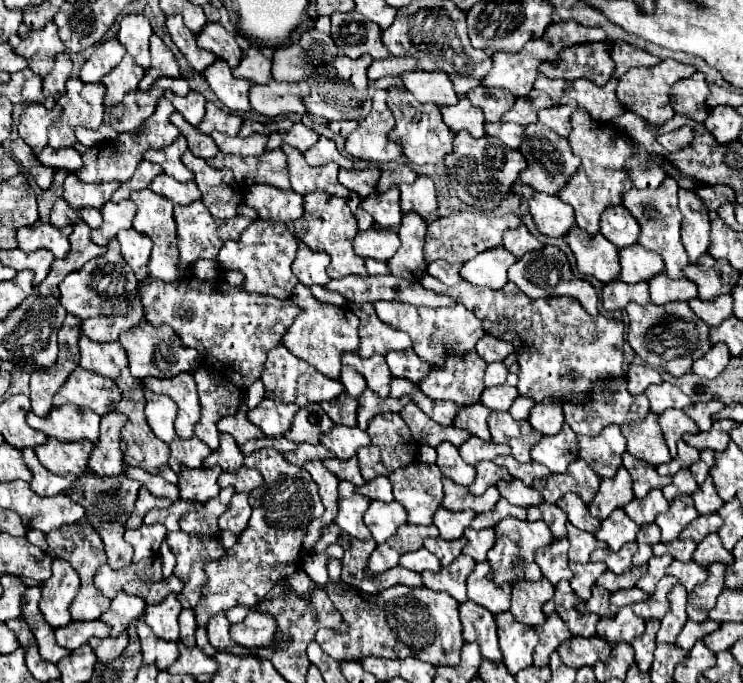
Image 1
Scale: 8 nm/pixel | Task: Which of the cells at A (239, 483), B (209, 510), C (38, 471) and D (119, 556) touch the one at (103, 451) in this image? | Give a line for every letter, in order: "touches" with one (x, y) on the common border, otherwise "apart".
A: apart
B: apart
C: apart
D: touches (104, 475)

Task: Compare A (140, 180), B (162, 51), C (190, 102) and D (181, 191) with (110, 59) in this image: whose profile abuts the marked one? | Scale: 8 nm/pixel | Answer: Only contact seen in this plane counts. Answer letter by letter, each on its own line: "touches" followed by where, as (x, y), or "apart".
A: apart
B: apart
C: apart
D: apart

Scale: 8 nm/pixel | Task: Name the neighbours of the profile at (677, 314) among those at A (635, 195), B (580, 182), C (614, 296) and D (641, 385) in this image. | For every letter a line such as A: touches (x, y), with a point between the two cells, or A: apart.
A: apart
B: apart
C: touches (636, 303)
D: touches (651, 366)

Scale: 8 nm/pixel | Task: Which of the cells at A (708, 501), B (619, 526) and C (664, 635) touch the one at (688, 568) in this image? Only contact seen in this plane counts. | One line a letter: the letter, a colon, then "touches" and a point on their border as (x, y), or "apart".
A: apart
B: apart
C: touches (683, 586)

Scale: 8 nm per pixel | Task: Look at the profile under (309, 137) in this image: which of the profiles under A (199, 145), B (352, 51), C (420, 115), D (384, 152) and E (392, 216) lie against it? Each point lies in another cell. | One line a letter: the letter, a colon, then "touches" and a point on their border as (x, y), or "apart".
A: apart
B: apart
C: apart
D: apart
E: apart

